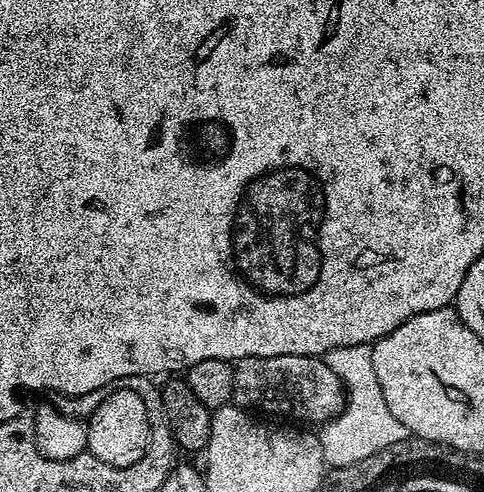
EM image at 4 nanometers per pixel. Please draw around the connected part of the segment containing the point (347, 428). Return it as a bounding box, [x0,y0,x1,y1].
[319,344,411,469]

